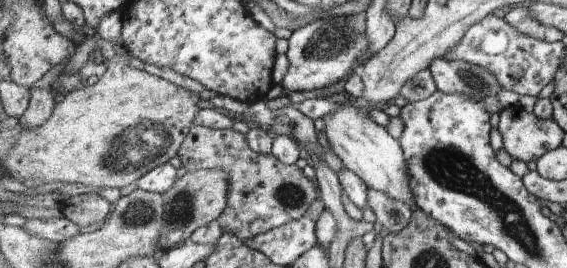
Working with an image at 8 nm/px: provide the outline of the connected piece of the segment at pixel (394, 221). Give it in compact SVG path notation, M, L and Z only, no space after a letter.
M368 189L369 207L375 212L377 221L389 232L402 231L410 222L412 207L400 199L392 199L378 189Z

